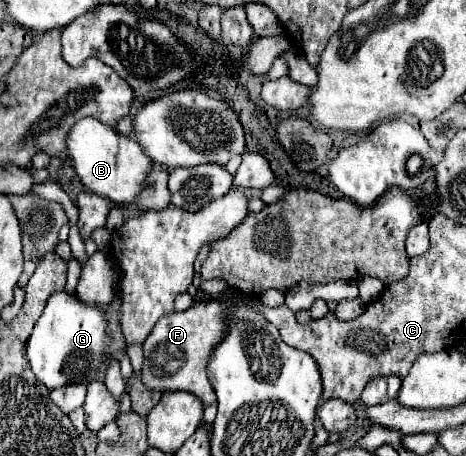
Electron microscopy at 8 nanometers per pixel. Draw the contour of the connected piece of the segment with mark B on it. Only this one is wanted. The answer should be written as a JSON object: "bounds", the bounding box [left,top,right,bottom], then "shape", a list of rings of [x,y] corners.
{"bounds":[67,116,153,206],"shape":[[[87,116],[79,120],[67,136],[69,158],[81,178],[81,182],[95,192],[119,206],[131,206],[141,196],[145,188],[145,180],[153,170],[153,160],[139,148],[133,138],[125,138],[117,134],[113,128],[101,124],[99,120]]]}

